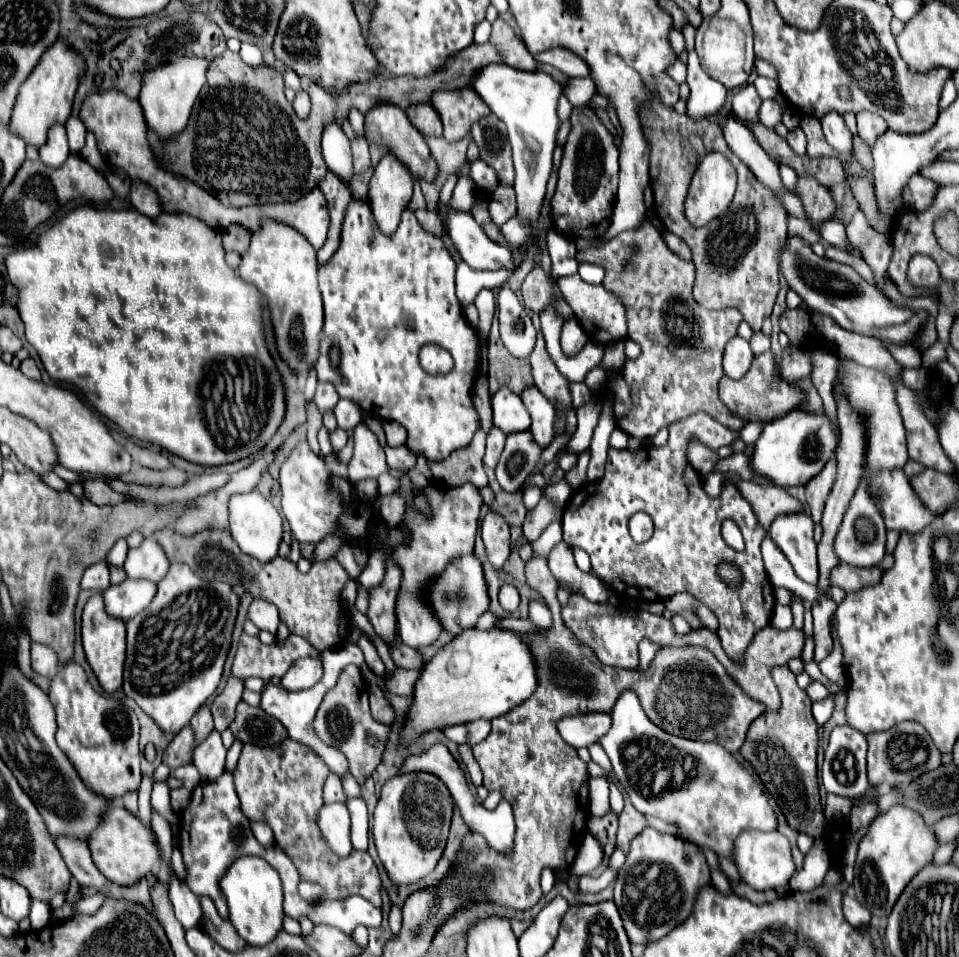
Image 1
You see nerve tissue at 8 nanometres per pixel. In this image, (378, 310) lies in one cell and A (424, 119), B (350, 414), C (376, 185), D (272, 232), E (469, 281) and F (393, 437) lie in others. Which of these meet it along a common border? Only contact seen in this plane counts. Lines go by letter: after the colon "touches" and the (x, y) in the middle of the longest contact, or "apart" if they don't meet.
A: apart
B: touches (355, 403)
C: touches (376, 223)
D: touches (323, 315)
E: touches (454, 287)
F: touches (399, 425)

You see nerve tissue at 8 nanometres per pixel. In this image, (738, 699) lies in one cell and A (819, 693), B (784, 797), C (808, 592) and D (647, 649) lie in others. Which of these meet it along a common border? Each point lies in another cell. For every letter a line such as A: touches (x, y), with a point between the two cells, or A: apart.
A: apart
B: touches (748, 729)
C: apart
D: touches (653, 659)

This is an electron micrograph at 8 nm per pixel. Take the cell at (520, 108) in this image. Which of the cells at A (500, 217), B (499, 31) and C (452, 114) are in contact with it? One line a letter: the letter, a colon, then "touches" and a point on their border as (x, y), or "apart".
A: touches (516, 199)
B: touches (520, 69)
C: touches (481, 98)

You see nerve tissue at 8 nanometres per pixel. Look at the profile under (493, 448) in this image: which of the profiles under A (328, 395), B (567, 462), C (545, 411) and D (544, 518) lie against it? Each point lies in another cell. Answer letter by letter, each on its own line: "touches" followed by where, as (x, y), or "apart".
A: apart
B: apart
C: apart
D: apart

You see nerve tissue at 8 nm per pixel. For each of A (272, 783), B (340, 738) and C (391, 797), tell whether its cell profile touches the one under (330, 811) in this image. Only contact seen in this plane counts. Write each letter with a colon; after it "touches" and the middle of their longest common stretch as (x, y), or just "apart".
A: touches (325, 840)
B: apart
C: apart

